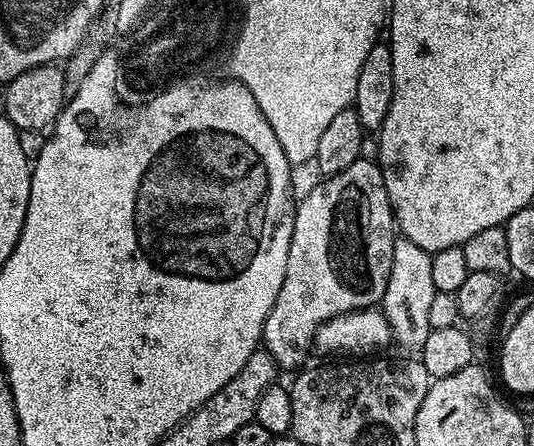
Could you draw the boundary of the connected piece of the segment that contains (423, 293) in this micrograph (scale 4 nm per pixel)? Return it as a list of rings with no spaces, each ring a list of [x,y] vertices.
[[[398,236],[391,255],[391,275],[387,279],[387,291],[379,302],[379,308],[391,327],[396,344],[406,345],[413,351],[420,350],[432,329],[430,306],[437,293],[435,283],[431,283],[431,255],[423,247],[411,243],[411,239]]]

